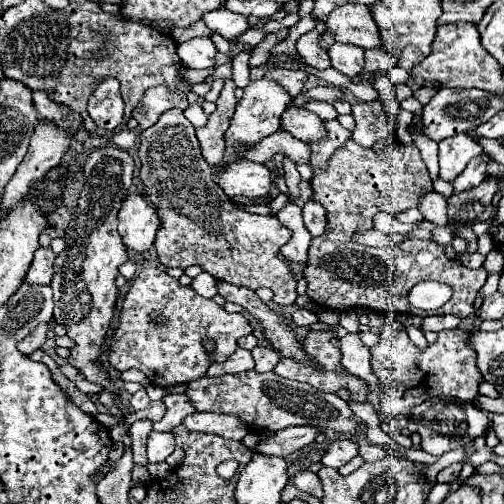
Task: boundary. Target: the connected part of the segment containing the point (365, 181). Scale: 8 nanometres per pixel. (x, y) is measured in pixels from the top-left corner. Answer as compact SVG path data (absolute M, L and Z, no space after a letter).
M348 140L340 146L328 160L326 170L316 170L310 182L314 194L326 208L326 232L312 238L308 248L306 294L320 306L344 312L348 308L360 306L378 312L400 312L400 314L420 314L408 302L408 292L414 284L422 280L438 280L452 288L454 296L438 310L428 314L452 314L458 318L474 316L474 300L478 290L486 282L486 270L470 270L464 264L450 260L444 246L430 240L410 238L388 248L368 248L354 244L350 236L358 230L372 228L372 218L376 212L402 212L414 208L418 194L422 190L432 190L432 180L418 148L412 146L390 146L384 154L376 154L370 148L358 146Z

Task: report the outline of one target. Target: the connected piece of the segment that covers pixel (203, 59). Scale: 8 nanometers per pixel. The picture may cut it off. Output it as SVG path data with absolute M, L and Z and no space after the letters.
M206 36L192 38L178 46L178 56L188 68L210 68L214 64L216 52L216 44Z

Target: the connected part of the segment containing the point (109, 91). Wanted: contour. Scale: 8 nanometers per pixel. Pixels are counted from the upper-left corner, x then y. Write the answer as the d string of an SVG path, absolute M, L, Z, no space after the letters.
M102 78L88 100L88 112L100 128L114 130L124 118L120 82L114 78Z

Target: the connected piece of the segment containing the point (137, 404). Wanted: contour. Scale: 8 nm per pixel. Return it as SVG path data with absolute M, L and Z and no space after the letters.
M140 388L138 392L134 392L132 398L130 398L130 404L132 404L134 410L144 410L148 406L148 402L150 402L150 398L148 398L148 394L146 394L144 388Z

